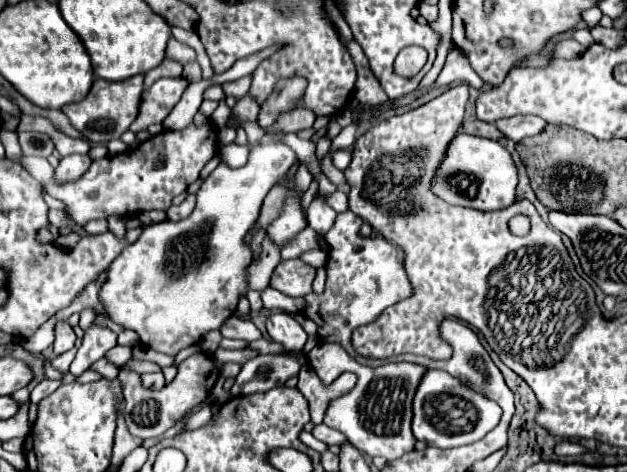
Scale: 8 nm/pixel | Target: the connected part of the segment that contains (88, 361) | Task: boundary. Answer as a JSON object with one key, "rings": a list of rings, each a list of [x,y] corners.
{"rings":[[[92,323],[84,333],[76,359],[70,365],[70,367],[76,367],[76,377],[80,377],[86,369],[90,369],[90,365],[96,363],[100,357],[104,357],[106,351],[112,349],[114,345],[116,345],[116,333]]]}

